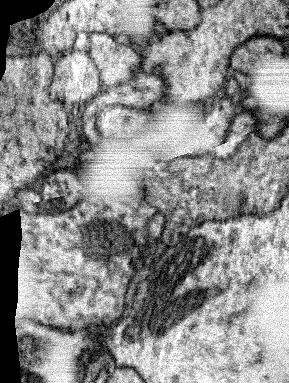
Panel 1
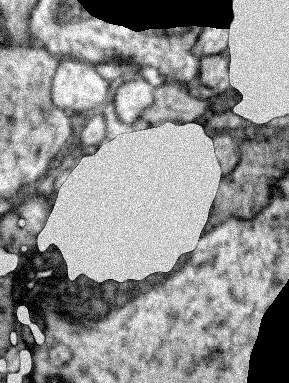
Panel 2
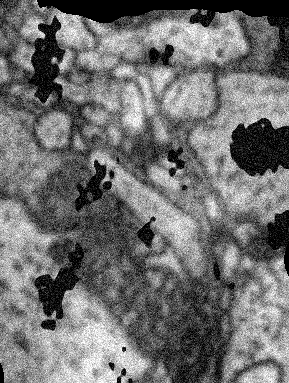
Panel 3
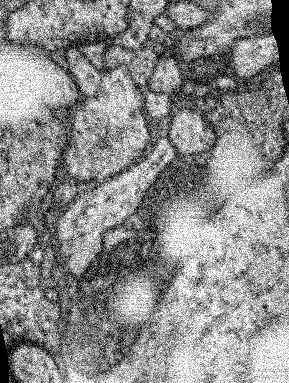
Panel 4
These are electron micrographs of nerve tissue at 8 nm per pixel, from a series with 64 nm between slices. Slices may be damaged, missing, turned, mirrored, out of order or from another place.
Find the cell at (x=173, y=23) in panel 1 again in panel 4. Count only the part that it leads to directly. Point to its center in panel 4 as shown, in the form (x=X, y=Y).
(x=187, y=15)

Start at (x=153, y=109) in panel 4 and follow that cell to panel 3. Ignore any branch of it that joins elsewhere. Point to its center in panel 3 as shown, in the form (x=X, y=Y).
(x=115, y=136)

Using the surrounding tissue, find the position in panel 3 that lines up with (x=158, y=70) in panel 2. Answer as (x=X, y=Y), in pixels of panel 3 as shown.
(x=120, y=64)

